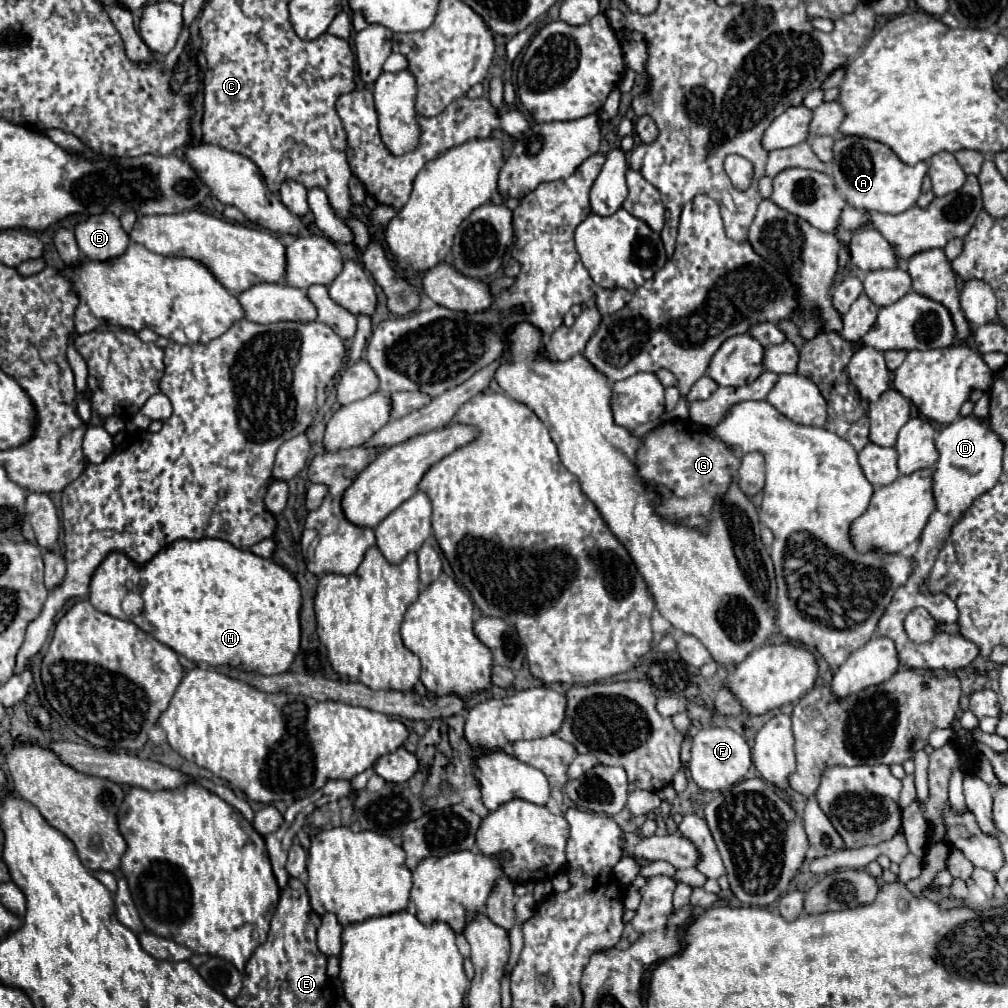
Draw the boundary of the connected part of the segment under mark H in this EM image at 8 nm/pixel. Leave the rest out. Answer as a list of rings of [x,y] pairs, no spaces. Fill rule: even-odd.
[[[175,540],[145,566],[137,566],[127,556],[113,552],[95,570],[89,602],[103,614],[135,622],[143,632],[151,634],[187,660],[219,670],[241,668],[261,676],[283,674],[289,670],[299,650],[301,590],[297,580],[273,560],[261,558],[249,550],[239,550],[225,540]],[[127,592],[135,592],[143,598],[145,610],[141,616],[127,616],[121,610],[121,600]]]

